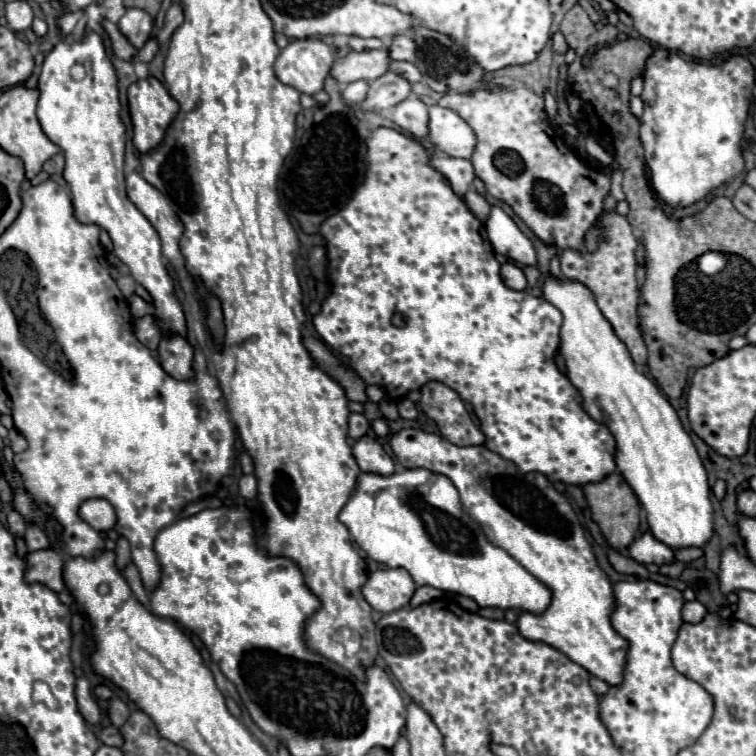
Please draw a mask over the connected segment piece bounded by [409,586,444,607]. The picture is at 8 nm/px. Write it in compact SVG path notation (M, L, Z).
M422 586L415 591L409 605L411 607L417 607L433 599L441 598L443 595L444 592L441 590L429 586Z

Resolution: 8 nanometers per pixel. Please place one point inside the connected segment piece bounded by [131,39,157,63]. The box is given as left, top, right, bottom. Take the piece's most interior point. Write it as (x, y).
(146, 54)

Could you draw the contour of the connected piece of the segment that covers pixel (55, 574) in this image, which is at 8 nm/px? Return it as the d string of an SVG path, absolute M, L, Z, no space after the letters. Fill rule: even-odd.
M53 549L33 551L25 557L25 581L27 583L41 583L53 591L65 589L63 581L63 557Z

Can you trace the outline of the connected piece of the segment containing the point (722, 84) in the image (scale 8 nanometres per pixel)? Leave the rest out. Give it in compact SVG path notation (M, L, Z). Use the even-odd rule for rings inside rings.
M655 49L643 73L643 93L645 113L641 115L641 143L647 157L647 167L651 171L651 185L657 197L671 207L687 207L703 199L711 189L729 183L743 171L741 139L745 131L745 121L749 115L751 93L755 85L755 71L749 59L741 55L731 55L723 63L697 63L685 61L679 53L669 49Z

